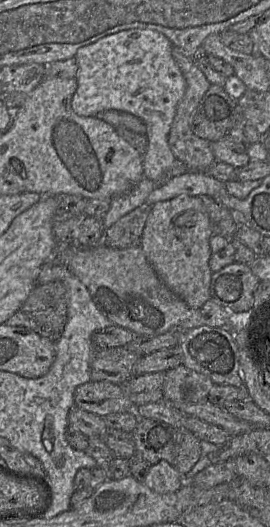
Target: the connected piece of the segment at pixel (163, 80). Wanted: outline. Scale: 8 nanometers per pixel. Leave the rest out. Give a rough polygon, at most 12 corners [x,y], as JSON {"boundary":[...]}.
{"boundary":[[133,28],[79,48],[71,106],[146,125],[144,177],[168,180],[186,81],[173,44]]}

